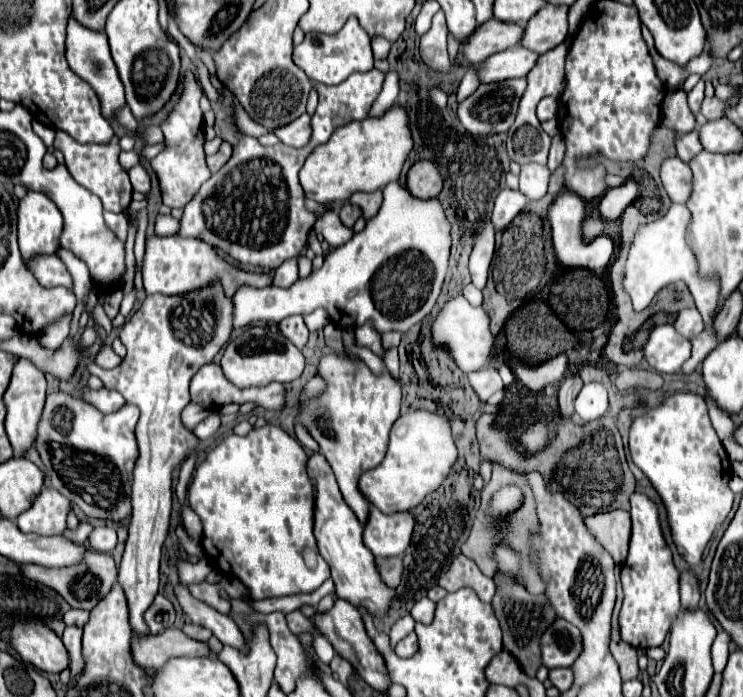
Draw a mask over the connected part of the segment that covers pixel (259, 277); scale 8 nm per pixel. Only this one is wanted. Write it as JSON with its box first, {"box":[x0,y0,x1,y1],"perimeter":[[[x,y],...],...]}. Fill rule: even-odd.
{"box":[142,234,272,296],"perimeter":[[[178,234],[172,236],[148,236],[146,238],[146,252],[142,260],[142,280],[146,294],[186,294],[190,290],[202,288],[212,284],[214,280],[220,280],[224,286],[226,296],[234,296],[236,288],[242,284],[264,288],[266,284],[272,284],[272,278],[268,274],[250,274],[244,270],[238,270],[230,266],[226,260],[222,260],[216,250],[198,238],[182,238]]]}

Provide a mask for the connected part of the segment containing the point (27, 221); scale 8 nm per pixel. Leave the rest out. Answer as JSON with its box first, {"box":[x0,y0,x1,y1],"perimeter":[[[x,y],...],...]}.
{"box":[18,190,62,260],"perimeter":[[[28,190],[24,198],[18,200],[18,244],[24,260],[34,254],[54,254],[58,248],[58,236],[62,232],[62,214],[56,204],[42,192]]]}

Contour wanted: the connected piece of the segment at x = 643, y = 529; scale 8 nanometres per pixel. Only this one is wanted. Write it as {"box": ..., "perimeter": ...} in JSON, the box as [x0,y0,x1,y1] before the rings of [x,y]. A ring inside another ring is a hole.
{"box":[620,494,680,650],"perimeter":[[[632,494],[632,536],[630,536],[630,554],[622,566],[622,590],[624,604],[620,612],[620,630],[622,640],[634,648],[648,650],[660,646],[670,630],[670,616],[676,616],[680,610],[678,594],[678,570],[672,562],[672,552],[666,548],[662,538],[658,508],[644,494]]]}

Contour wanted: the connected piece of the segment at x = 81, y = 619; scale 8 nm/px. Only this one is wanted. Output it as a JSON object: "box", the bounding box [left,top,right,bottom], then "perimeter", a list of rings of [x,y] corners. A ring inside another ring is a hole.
{"box":[62,610,88,626],"perimeter":[[[68,610],[62,616],[62,620],[66,626],[84,626],[88,620],[88,612],[86,610]]]}

